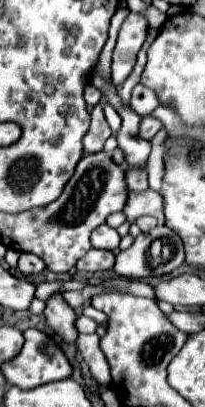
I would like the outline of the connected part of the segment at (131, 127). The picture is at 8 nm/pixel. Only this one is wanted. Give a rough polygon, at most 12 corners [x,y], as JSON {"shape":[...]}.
{"shape":[[115,90],[109,104],[123,120],[117,132],[125,160],[145,166],[151,142],[139,138],[141,116],[123,106]]}

